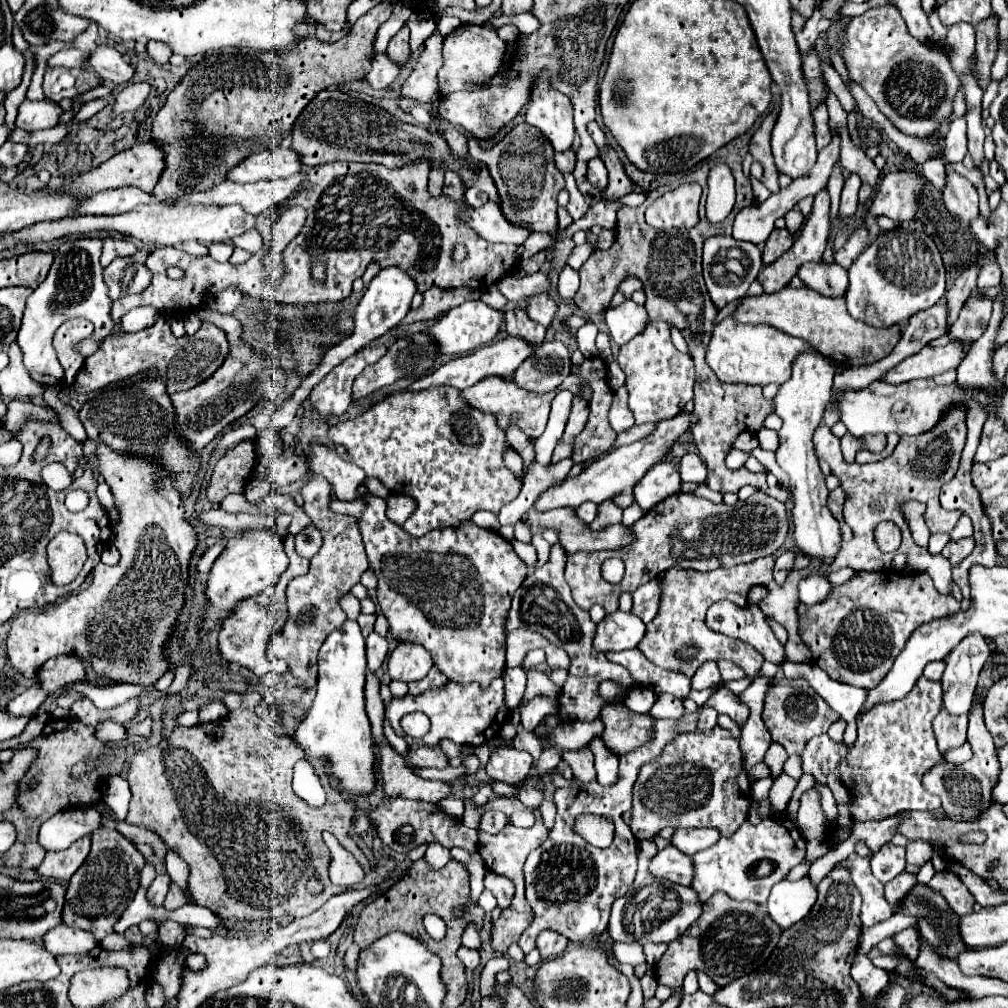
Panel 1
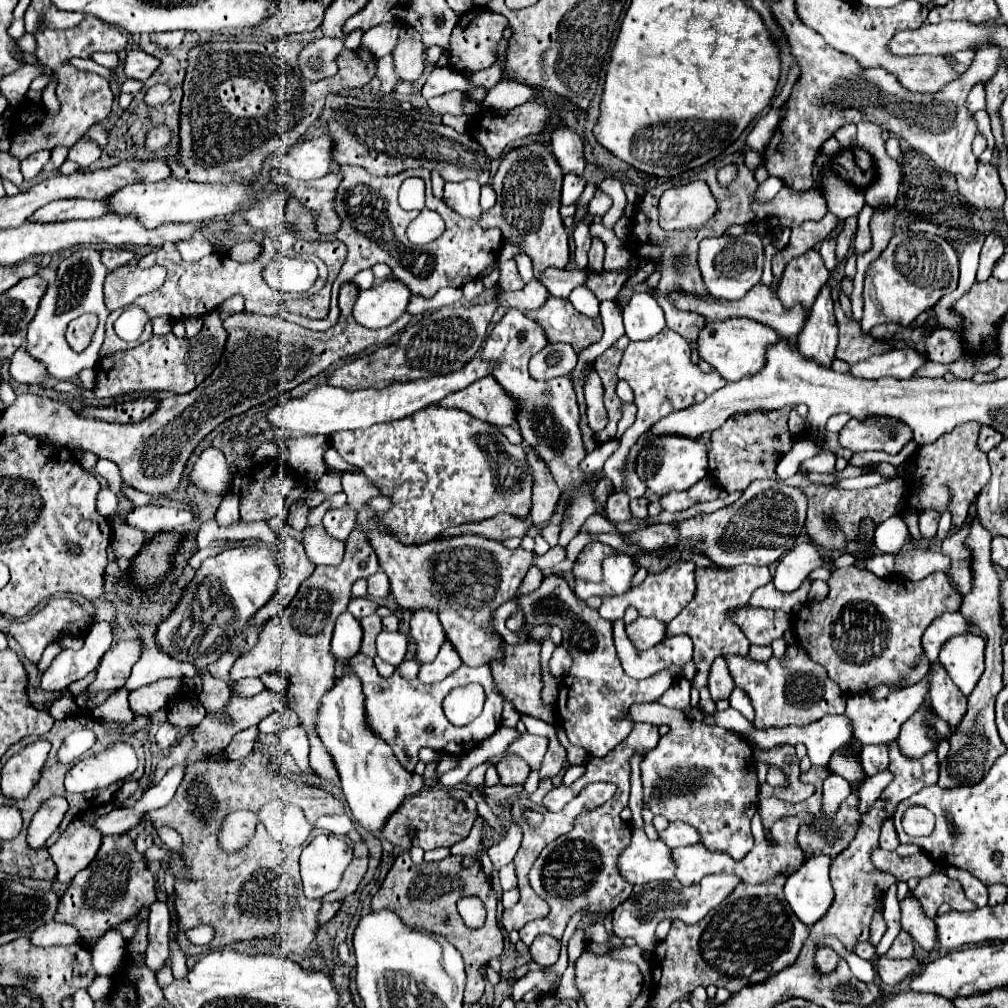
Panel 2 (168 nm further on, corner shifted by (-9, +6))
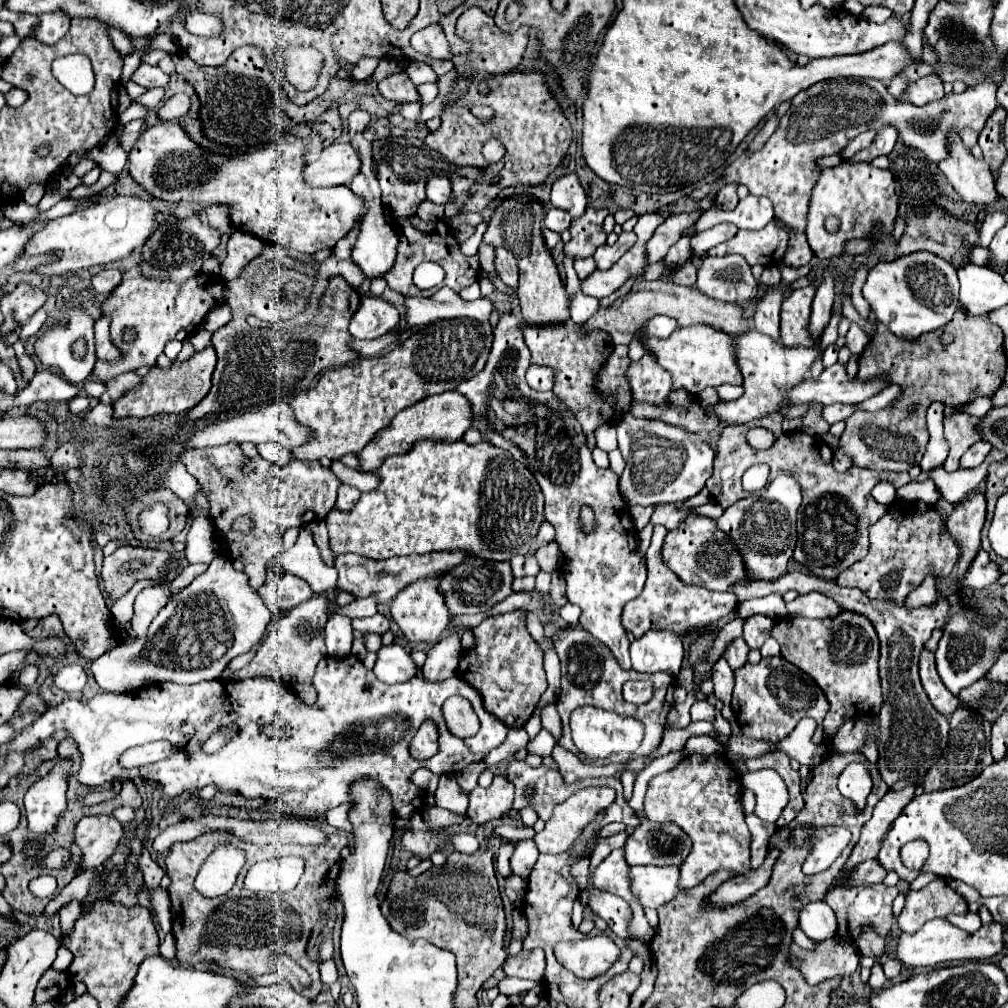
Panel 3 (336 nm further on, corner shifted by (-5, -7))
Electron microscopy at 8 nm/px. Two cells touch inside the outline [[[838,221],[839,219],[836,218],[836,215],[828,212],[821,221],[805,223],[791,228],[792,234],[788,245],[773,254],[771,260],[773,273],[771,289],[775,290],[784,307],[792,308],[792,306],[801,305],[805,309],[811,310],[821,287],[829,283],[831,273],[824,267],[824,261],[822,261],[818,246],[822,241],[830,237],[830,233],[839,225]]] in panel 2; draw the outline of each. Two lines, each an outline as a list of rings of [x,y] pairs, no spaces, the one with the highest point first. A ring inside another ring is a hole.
[[[828,212],[821,221],[805,223],[791,228],[792,234],[790,235],[788,245],[773,254],[771,260],[773,273],[772,290],[777,289],[786,263],[788,263],[790,259],[806,253],[806,251],[817,248],[822,241],[830,237],[830,233],[839,225],[838,221],[839,219],[836,218],[836,215]]]
[[[819,248],[806,251],[786,263],[777,293],[786,308],[801,305],[811,310],[821,287],[828,284],[831,273],[824,267]]]

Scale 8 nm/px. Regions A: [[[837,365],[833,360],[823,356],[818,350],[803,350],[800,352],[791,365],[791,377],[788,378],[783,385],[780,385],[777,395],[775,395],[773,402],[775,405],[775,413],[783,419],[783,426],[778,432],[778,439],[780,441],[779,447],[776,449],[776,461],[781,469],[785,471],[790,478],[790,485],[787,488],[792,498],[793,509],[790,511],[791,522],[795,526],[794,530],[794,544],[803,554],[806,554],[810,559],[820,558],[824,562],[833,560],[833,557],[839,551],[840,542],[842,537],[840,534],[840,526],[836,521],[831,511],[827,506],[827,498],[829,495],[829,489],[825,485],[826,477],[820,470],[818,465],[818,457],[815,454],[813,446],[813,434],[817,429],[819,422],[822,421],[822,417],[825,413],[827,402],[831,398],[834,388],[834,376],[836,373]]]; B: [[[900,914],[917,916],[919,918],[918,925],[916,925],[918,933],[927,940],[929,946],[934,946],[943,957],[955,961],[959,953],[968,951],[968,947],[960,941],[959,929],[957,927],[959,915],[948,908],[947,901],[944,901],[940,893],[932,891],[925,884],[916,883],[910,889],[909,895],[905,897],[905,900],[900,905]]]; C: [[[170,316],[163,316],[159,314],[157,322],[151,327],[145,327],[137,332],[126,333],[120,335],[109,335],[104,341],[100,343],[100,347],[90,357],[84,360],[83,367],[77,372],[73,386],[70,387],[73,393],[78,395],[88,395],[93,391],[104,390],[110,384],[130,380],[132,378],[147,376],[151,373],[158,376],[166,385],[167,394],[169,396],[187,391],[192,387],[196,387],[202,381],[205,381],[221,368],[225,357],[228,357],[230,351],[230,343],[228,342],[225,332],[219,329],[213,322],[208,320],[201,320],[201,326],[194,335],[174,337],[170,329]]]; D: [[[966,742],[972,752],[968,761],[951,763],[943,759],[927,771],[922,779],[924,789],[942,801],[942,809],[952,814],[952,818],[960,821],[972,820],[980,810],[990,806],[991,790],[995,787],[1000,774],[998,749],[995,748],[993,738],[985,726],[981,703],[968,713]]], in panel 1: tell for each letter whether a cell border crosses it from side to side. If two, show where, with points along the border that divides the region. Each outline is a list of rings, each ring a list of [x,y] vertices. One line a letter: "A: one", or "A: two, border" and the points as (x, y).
A: one
B: one
C: one
D: one

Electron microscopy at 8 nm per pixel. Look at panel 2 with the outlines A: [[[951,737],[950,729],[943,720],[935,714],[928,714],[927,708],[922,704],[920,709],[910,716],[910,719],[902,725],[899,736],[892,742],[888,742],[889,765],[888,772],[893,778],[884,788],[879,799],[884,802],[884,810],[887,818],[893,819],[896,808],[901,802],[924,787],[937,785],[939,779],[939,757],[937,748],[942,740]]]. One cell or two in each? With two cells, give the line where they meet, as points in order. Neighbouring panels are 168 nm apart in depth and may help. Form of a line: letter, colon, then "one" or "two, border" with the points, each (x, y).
A: two, border (897, 738), (899, 748), (913, 758), (933, 746), (925, 735), (930, 726), (942, 739)

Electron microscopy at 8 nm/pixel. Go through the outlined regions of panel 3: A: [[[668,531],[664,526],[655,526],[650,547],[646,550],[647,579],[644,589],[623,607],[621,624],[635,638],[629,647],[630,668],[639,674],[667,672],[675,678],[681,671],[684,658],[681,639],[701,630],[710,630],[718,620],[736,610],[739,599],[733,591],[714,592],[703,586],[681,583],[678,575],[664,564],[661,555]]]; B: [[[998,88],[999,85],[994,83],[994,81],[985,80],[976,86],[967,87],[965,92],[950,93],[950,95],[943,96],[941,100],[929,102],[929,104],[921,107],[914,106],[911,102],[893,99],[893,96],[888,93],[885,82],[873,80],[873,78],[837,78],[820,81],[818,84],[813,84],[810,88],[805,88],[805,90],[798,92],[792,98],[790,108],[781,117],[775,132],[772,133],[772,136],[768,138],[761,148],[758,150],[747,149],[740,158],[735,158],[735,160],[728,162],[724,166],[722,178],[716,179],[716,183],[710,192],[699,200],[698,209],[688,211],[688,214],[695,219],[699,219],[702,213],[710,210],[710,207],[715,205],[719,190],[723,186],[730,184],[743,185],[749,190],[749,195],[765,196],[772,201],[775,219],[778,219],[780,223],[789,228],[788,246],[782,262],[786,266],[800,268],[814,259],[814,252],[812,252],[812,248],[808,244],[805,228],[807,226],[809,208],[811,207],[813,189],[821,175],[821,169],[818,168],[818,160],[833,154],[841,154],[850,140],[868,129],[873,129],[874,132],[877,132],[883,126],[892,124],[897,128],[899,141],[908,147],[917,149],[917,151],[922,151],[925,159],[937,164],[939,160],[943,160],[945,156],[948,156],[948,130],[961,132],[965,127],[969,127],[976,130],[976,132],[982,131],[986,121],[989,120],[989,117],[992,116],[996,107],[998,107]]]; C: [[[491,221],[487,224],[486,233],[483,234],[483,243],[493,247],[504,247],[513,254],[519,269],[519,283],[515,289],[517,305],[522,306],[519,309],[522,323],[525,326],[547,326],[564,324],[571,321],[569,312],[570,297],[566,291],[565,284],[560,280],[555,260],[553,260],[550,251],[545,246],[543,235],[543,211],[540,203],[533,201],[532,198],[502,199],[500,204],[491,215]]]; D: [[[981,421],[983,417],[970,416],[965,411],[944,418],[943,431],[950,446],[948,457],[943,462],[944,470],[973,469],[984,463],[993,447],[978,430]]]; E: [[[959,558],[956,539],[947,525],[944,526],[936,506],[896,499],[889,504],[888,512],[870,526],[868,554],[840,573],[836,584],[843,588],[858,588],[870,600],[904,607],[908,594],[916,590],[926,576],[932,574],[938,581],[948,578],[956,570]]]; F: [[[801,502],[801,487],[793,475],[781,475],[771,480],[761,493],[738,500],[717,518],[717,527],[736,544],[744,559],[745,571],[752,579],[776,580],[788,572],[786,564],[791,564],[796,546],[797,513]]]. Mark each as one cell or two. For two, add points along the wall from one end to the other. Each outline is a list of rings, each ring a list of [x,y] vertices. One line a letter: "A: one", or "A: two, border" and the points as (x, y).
A: two, border (635, 639), (644, 635), (650, 629), (668, 629), (680, 639)
B: one
C: one
D: two, border (983, 440), (976, 441), (961, 456), (958, 464), (959, 467)
E: one
F: one

